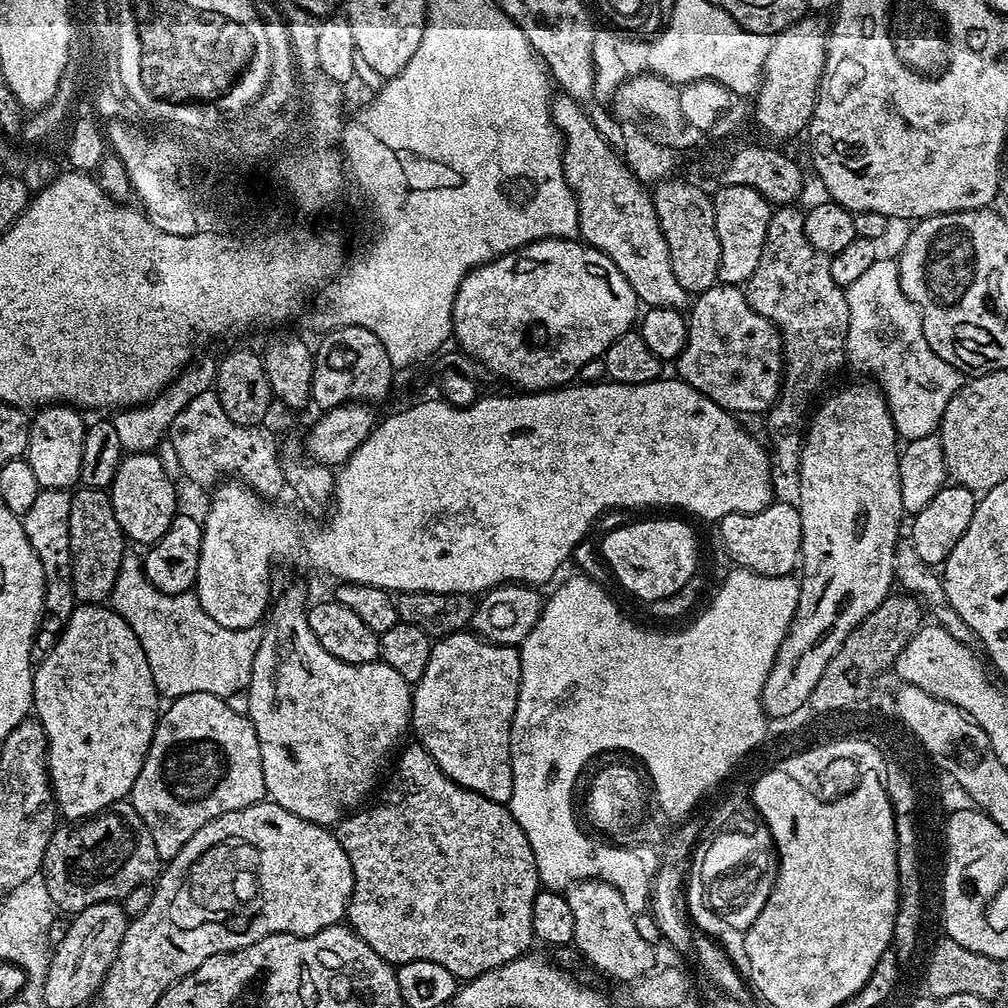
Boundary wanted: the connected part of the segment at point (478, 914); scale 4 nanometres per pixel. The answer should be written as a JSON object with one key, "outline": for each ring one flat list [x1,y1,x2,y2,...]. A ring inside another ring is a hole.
{"outline":[[412,742,412,745,406,748,399,753,401,756,396,764,396,773,393,774,392,781,384,788,384,804,353,811,338,825,338,839,342,850,346,850,346,858,350,858,350,866,354,874,354,886,348,903,346,924,358,938,362,938,362,942,366,942,366,946,370,946,370,950,374,950,374,954,382,957,387,964,399,966,406,962,418,962,419,960,438,962,438,966,446,966,446,970,450,970,450,974,454,974,457,981,467,982,475,976,481,976,490,970,501,968,503,964,517,960,531,949,528,948,531,944,534,944,532,935,534,898,542,888,540,875,536,869,536,859,530,850,530,842,526,834,505,805,480,796,477,792,462,787,461,784,455,784,419,742]]}

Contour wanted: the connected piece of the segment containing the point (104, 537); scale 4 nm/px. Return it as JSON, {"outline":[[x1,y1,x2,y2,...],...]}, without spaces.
{"outline":[[77,487,70,502,70,562,72,585,81,604,104,604,112,595,118,570,126,555,126,537,114,518,111,495,102,488]]}

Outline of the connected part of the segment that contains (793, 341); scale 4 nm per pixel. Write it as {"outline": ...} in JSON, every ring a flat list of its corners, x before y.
{"outline":[[780,206,773,211,758,270,754,270,746,285,750,306,777,328,783,344,783,387,766,419,772,431,775,475,792,481,800,474,800,452,804,449,806,417,810,412,808,399,823,386,831,372,845,367,850,322,848,293,834,282,829,257,810,246,804,212,798,209]]}

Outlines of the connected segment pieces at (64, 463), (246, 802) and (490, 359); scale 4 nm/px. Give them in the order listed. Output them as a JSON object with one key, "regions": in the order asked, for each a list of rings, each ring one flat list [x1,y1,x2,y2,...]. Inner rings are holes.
{"regions":[[[50,404,41,407,30,420,30,442,26,459,30,470,38,478,41,488,75,489,80,484,82,470,82,442,86,420,75,407]],[[205,692,178,696,169,704,156,721,154,738,130,793,130,803,138,818,146,822,146,830,154,838,154,850,164,862,173,860,178,850,214,818,261,803,266,796,258,734,243,711,235,712,225,697]],[[576,238,536,240,532,244,514,249,513,252,502,252,497,260,479,264,464,275,464,281,458,286,456,297,452,303,450,332,454,340,460,343,457,344,459,351,476,360,480,359,494,375,501,376,502,379,509,380,512,384,517,384,520,387,517,389,523,390,525,393,543,392,571,385,579,377,582,366,586,366,586,362,601,359,606,349,618,338,622,338,622,334,633,331,638,320,636,308,638,309,638,301,630,282,626,282,622,270,618,270,618,266,614,266,614,262,610,262,610,258,606,258,606,254,602,254,597,248,591,248,589,244]]]}

